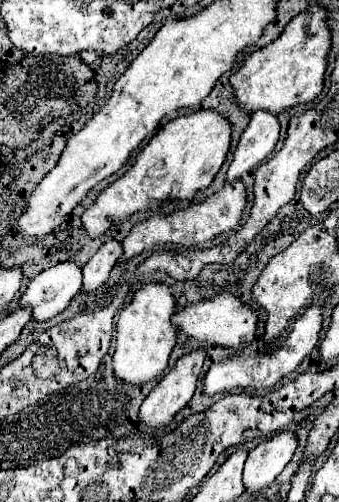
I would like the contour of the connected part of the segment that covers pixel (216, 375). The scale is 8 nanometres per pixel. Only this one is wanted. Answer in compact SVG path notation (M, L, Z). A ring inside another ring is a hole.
M309 306L303 316L295 320L295 326L289 334L289 338L283 342L279 350L273 354L263 354L263 356L235 356L225 362L213 364L209 372L203 378L203 388L207 396L215 396L217 392L229 392L229 388L271 388L277 382L281 382L285 376L289 376L301 362L303 358L315 348L319 340L319 330L321 330L321 308L319 306Z

